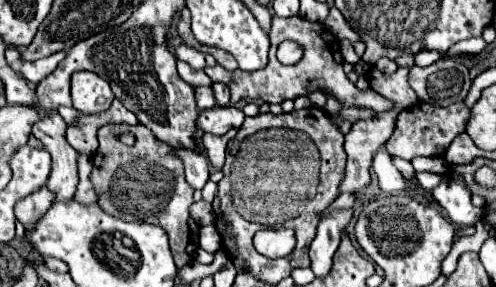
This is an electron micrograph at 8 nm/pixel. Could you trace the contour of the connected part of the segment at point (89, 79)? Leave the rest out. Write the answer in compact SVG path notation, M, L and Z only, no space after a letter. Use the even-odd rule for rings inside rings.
M78 71L72 75L72 103L84 115L96 115L110 107L114 95L108 81L90 71Z

